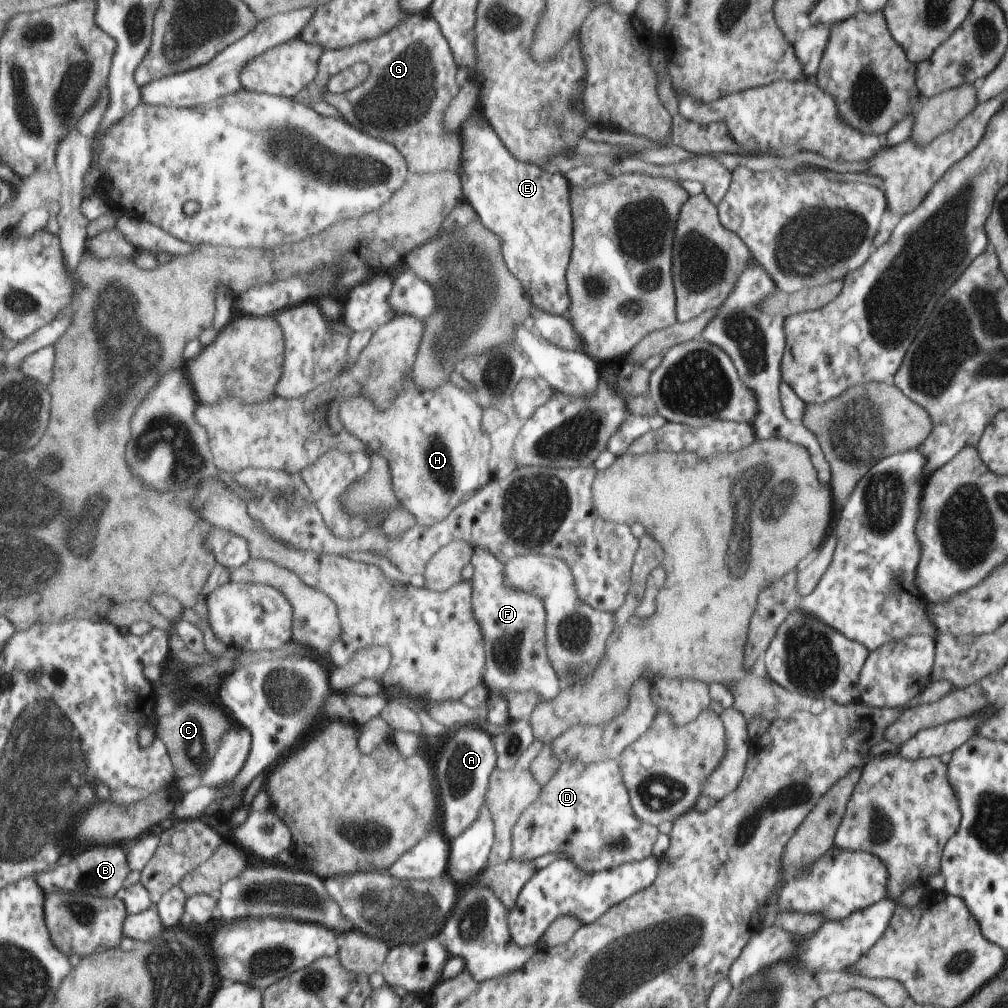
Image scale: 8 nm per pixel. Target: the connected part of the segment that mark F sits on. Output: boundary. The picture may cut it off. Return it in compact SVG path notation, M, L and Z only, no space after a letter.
M476 548L472 566L474 618L481 628L482 640L485 640L486 686L512 694L532 690L540 701L554 700L560 694L563 684L549 660L545 604L542 604L542 600L535 593L506 586L505 562L488 550Z

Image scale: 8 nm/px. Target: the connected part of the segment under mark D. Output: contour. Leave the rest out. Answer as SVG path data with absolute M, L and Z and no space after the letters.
M608 758L590 764L561 762L550 782L541 787L538 798L516 821L511 836L511 858L518 862L530 862L551 852L562 852L580 870L584 870L586 874L594 874L622 864L648 859L653 855L659 834L658 826L642 821L633 811L632 797L617 760Z

